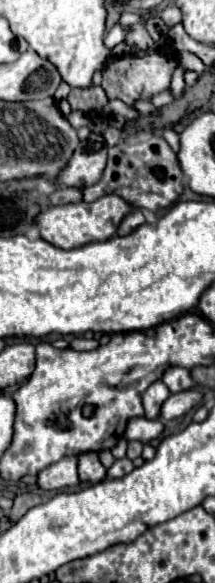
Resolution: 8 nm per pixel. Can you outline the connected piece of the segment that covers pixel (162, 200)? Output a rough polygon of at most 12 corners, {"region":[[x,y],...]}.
{"region":[[160,134],[108,148],[84,202],[118,194],[152,212],[184,192],[178,156]]}

